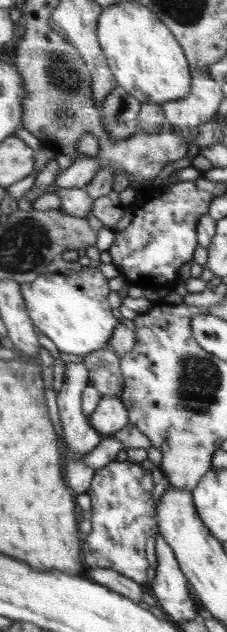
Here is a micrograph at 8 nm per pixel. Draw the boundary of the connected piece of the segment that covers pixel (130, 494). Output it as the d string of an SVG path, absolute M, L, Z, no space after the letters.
M133 460L109 462L101 470L96 471L92 479L91 489L92 530L85 538L84 559L89 569L111 569L119 574L143 584L152 582L153 562L149 562L149 538L158 534L157 519L157 474L153 470L145 470L141 463Z

